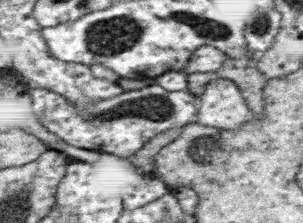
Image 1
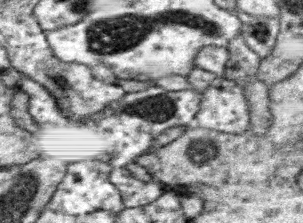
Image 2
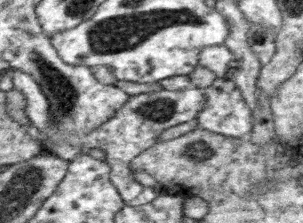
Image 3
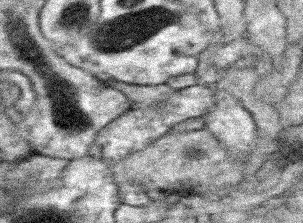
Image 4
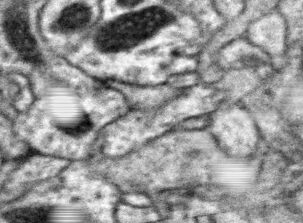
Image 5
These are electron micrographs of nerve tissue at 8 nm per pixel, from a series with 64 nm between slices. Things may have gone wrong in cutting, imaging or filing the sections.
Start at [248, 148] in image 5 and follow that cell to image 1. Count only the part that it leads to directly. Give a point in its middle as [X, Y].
[220, 107]

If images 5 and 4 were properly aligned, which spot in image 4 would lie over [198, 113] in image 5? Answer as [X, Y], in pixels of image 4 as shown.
[198, 113]

